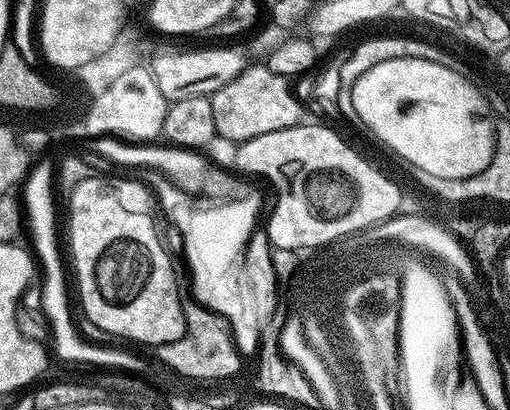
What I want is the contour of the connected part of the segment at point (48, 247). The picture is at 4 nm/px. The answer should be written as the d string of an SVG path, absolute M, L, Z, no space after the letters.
M53 163L51 165L42 165L36 173L28 173L25 176L25 181L22 185L22 190L24 191L22 195L20 194L20 197L25 218L28 220L26 231L30 233L31 242L29 241L29 244L40 270L40 278L42 277L40 303L46 315L45 320L50 329L55 327L56 323L66 321L66 325L68 325L68 329L72 333L77 330L77 326L68 303L68 291L70 295L70 289L69 286L68 289L66 287L66 275L64 273L66 265L65 262L64 265L62 263L62 257L58 249L58 235L54 227L56 221L56 209L54 207L54 195L56 196L55 170L56 167Z

